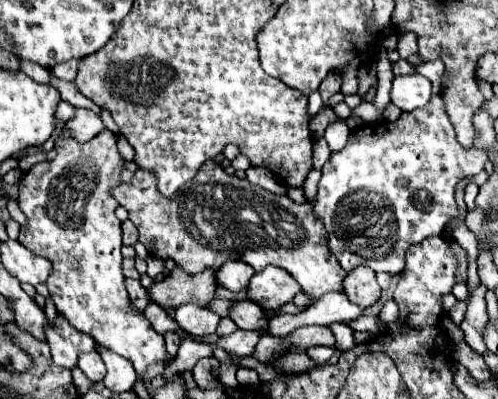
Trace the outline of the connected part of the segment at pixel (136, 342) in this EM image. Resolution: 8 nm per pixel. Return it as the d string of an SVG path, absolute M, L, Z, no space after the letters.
M103 129L91 141L79 143L63 133L59 135L55 145L55 159L33 165L19 183L19 207L29 219L29 223L21 227L19 243L31 249L35 255L41 255L51 261L53 269L45 285L51 293L57 311L69 323L73 323L77 331L91 335L101 347L107 347L129 359L137 375L143 377L147 365L167 359L167 351L163 335L159 335L139 311L131 309L123 283L125 277L121 273L121 221L113 213L119 203L111 195L111 189L121 183L123 169L123 157L117 151L117 135L113 135L109 129Z

